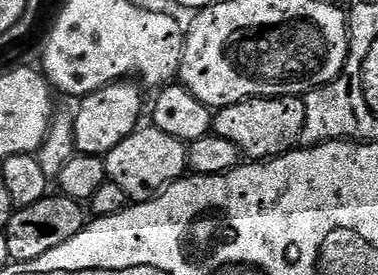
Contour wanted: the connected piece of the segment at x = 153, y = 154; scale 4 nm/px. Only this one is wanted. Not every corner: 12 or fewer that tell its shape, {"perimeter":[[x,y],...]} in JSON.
{"perimeter":[[138,126],[103,158],[133,201],[187,171],[186,144]]}

